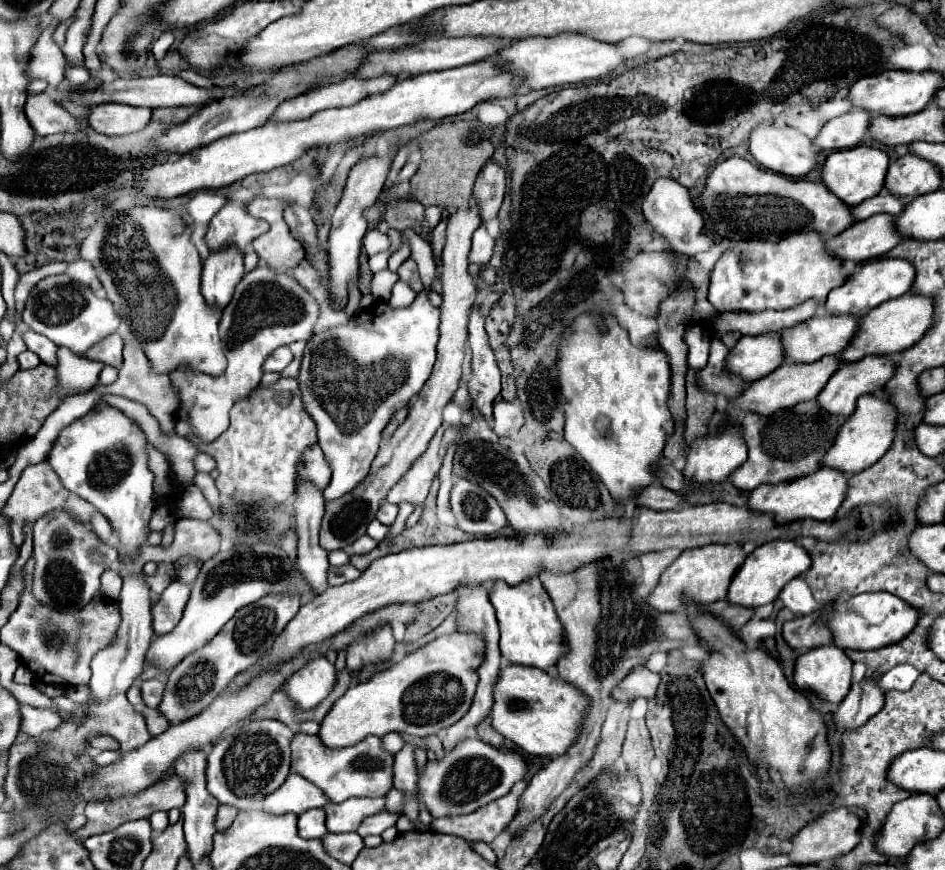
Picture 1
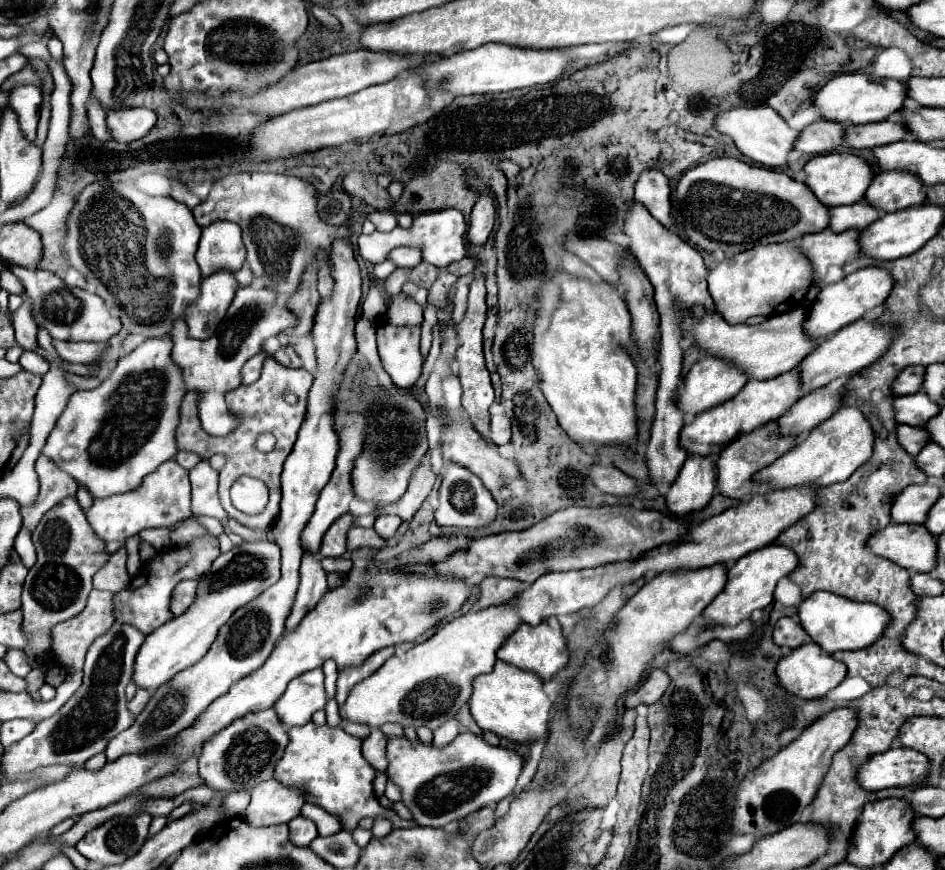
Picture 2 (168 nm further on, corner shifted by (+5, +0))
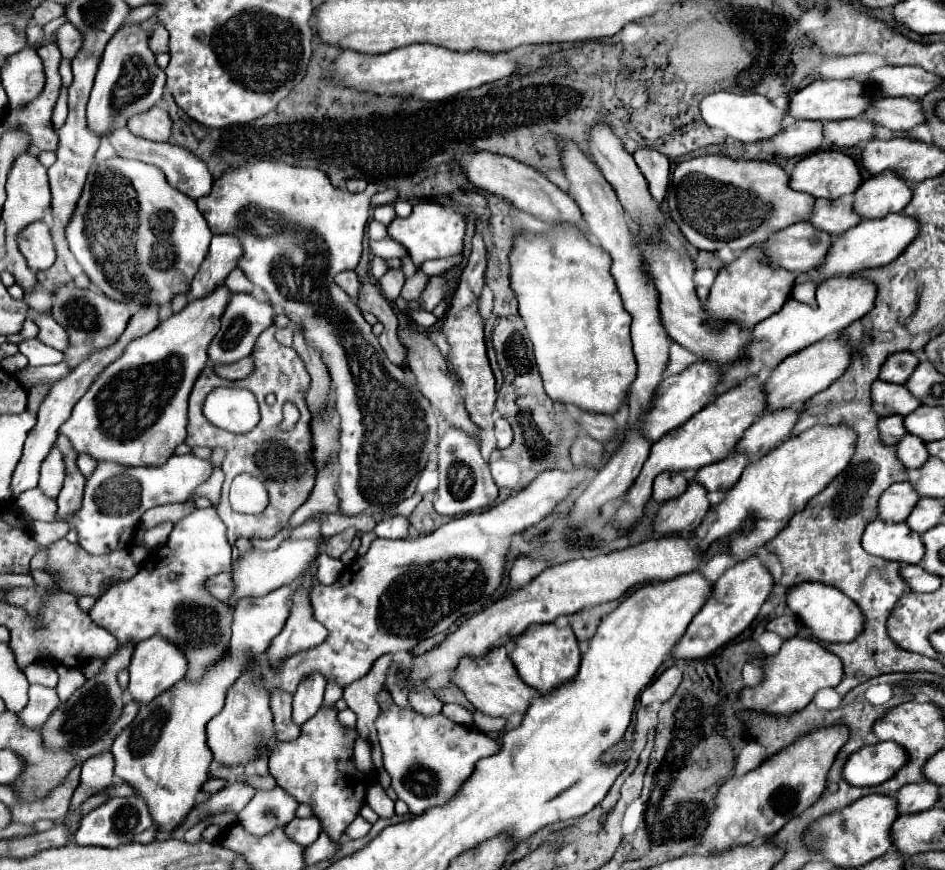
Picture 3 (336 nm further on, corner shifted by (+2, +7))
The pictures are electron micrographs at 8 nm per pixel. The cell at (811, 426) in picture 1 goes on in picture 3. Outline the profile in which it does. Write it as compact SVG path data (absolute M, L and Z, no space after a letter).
M731 453L731 457L725 457L715 465L707 465L707 469L699 469L693 479L707 491L727 491L731 485L735 485L735 481L739 481L747 461L749 457L743 453Z

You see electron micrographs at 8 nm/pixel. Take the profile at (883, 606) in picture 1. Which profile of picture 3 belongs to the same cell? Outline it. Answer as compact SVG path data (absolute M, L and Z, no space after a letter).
M803 581L803 583L791 585L789 593L787 593L787 607L791 609L791 613L795 613L799 617L799 621L819 641L847 643L847 641L853 641L863 629L861 609L857 605L853 605L853 601L847 595L843 595L839 589L835 589L831 585L825 585L825 583Z

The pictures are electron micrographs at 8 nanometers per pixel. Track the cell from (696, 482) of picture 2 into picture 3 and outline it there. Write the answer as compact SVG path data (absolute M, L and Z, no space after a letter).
M689 479L687 491L663 503L653 519L653 531L667 537L667 535L693 535L693 531L703 521L705 513L711 509L711 503L707 499L707 491Z

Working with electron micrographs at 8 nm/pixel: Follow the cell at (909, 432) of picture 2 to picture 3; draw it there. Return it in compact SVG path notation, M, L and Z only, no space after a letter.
M889 415L879 419L879 437L885 445L895 445L903 435L905 435L903 419L899 415Z

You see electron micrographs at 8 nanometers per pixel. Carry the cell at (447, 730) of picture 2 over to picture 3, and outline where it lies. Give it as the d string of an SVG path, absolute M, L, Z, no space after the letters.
M443 705L441 711L445 717L451 717L451 721L461 723L461 725L473 725L473 717L467 709L463 709L461 705Z

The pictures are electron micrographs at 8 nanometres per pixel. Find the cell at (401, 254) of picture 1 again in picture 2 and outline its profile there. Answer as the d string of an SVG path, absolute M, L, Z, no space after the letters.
M384 260L382 264L374 266L374 276L378 280L386 280L394 270L396 270L396 264L392 264L392 260Z

